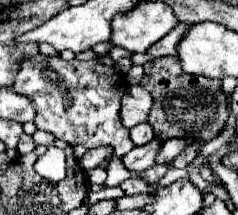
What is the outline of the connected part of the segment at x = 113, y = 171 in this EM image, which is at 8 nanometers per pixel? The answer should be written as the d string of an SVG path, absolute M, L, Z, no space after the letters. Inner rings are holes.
M117 156L109 158L105 170L107 170L107 180L105 180L107 186L117 186L130 177L130 172L123 165L121 158L117 158Z

